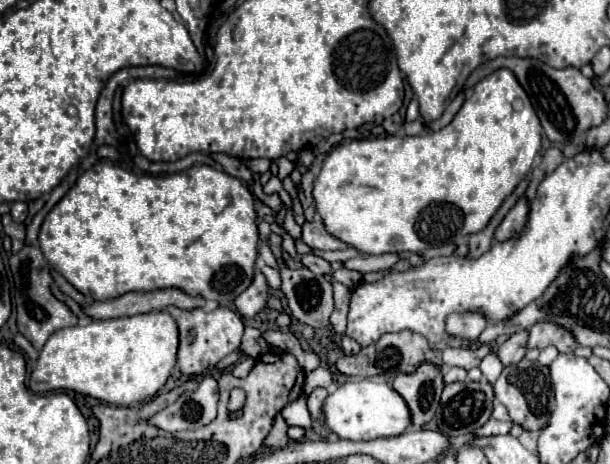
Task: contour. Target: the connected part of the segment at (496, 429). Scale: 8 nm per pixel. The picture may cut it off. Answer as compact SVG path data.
M490 419L484 427L480 427L476 431L476 435L502 435L502 433L510 433L512 429L512 421L496 421L496 419Z

